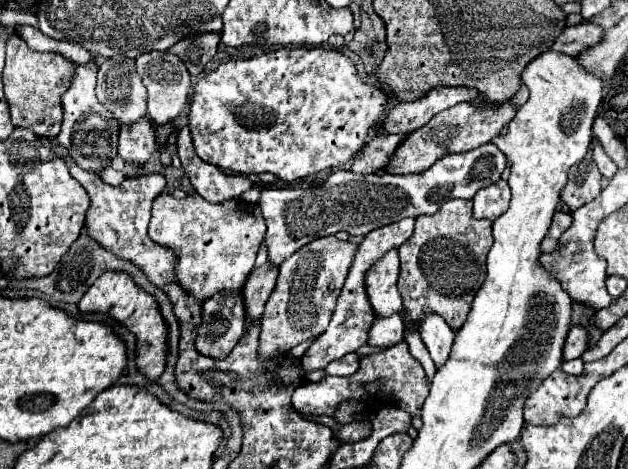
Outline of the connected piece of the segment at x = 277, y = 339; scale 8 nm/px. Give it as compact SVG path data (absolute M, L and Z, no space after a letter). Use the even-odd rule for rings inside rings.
M321 237L281 263L277 285L265 303L263 331L259 335L261 359L273 359L273 355L287 355L295 345L311 341L327 329L337 295L341 293L341 287L353 263L355 251L357 245L353 241Z

